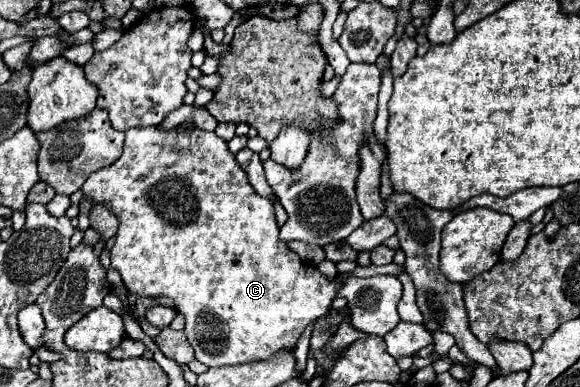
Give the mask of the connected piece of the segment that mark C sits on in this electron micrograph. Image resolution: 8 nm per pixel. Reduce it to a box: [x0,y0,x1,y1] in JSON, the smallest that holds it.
[81,128,341,366]

